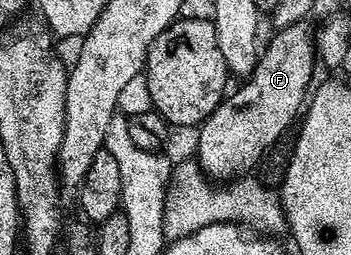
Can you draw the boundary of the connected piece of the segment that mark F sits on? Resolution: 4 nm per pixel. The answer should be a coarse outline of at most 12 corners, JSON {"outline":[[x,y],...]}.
{"outline":[[309,23],[265,41],[246,85],[197,129],[196,160],[226,182],[299,119]]}

